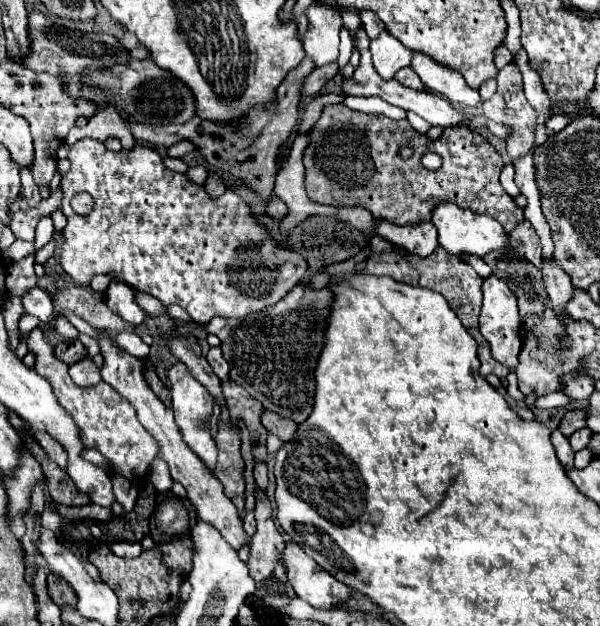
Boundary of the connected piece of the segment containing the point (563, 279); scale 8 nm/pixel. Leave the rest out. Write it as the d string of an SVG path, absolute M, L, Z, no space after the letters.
M546 263L542 267L542 275L546 277L546 291L550 297L552 311L556 313L558 319L568 317L566 305L574 295L574 287L570 283L570 277L558 265L546 265Z

